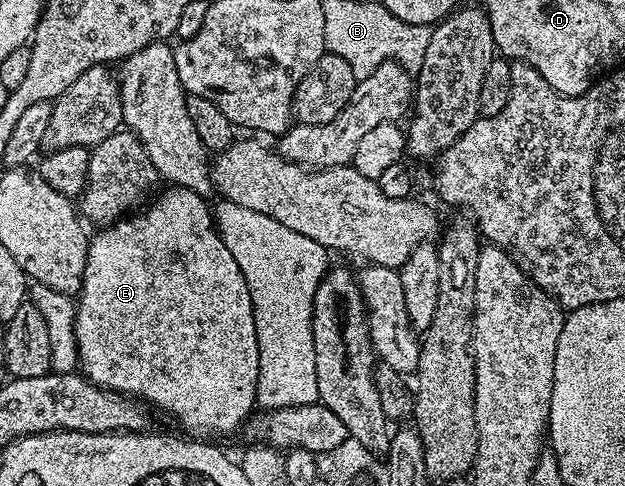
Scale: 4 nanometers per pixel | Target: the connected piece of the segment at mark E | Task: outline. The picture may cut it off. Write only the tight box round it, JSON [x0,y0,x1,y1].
[75,186,259,436]

